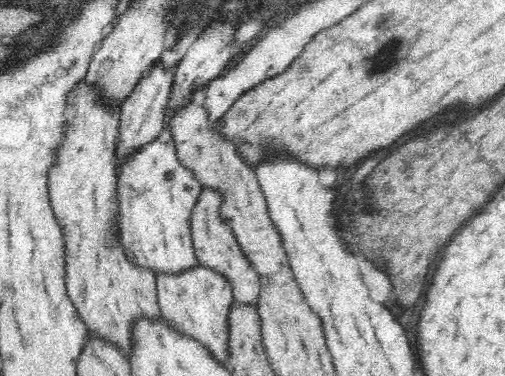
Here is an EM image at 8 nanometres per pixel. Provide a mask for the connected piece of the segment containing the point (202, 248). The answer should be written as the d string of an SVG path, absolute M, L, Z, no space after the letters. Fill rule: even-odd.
M203 187L201 192L190 217L192 244L198 263L206 265L215 273L220 273L225 277L231 284L232 296L236 303L242 303L243 305L258 303L261 280L257 270L254 269L241 251L233 230L220 216L220 207L223 201L221 194L210 187Z

